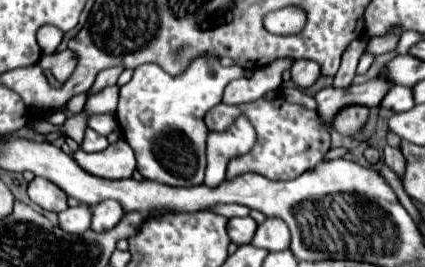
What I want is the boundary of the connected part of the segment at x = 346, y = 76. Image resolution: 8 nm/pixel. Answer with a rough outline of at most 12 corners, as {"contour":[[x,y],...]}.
{"contour":[[356,38],[342,54],[334,76],[336,88],[346,88],[356,76],[368,38]]}

